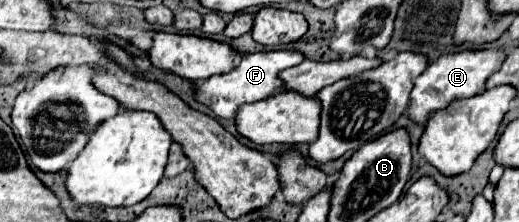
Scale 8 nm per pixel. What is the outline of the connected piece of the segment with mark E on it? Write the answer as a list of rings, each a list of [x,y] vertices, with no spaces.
[[[465,50],[457,54],[443,54],[439,60],[429,64],[415,80],[415,88],[411,92],[405,114],[409,116],[409,120],[425,126],[433,112],[447,108],[453,100],[481,94],[485,90],[485,80],[491,76],[491,72],[495,72],[495,68],[499,68],[499,64],[503,64],[503,56],[503,50]]]

